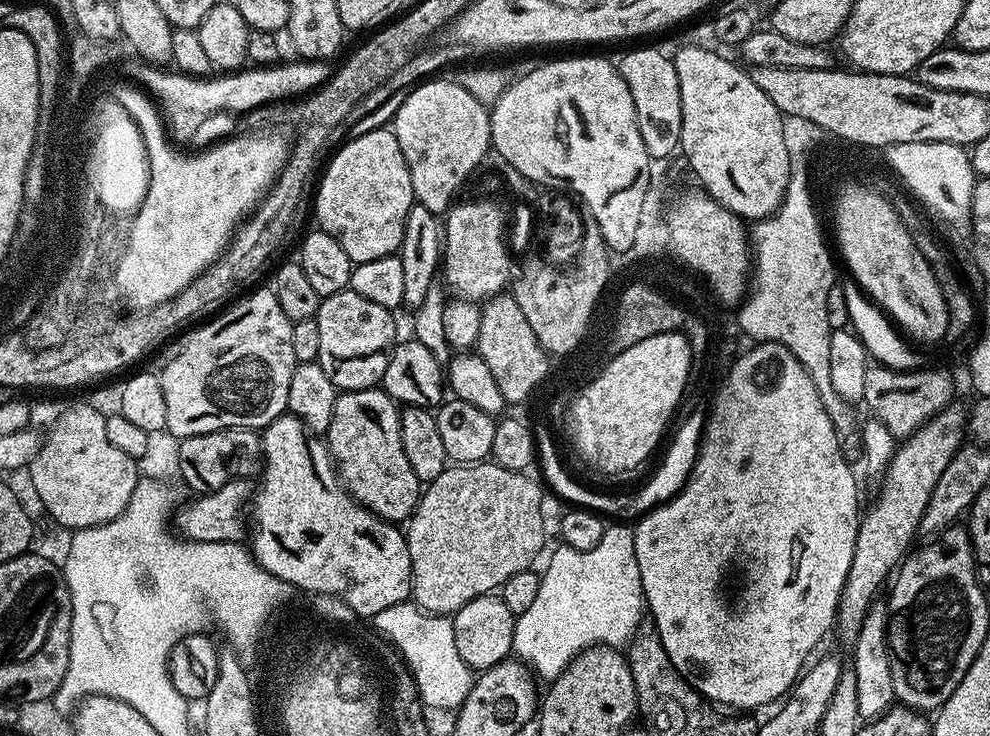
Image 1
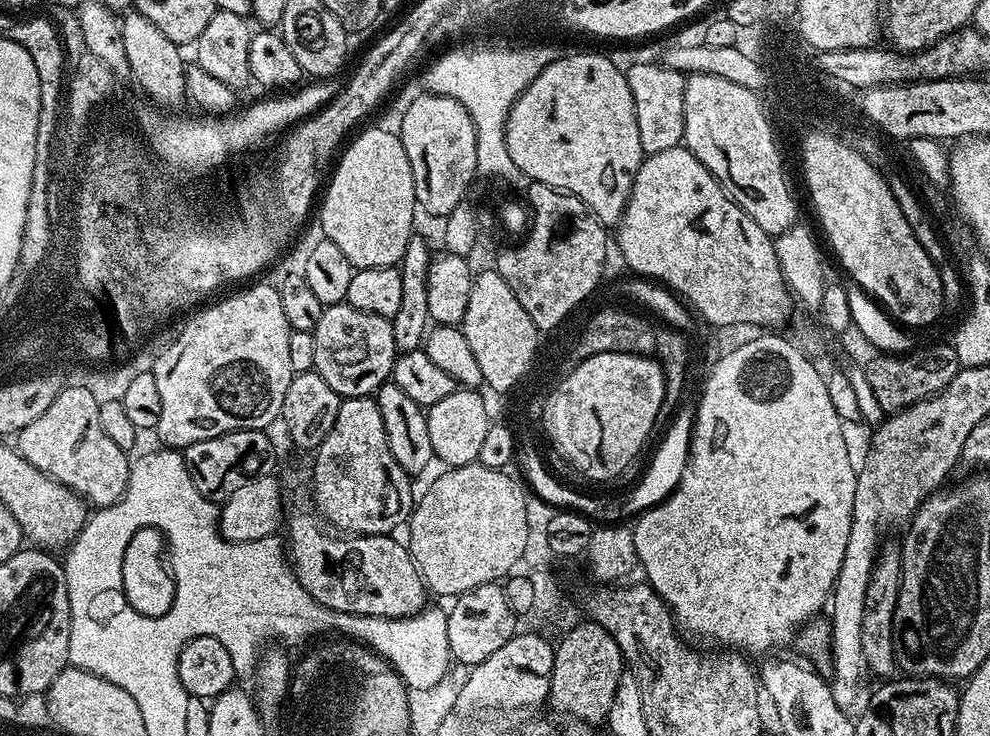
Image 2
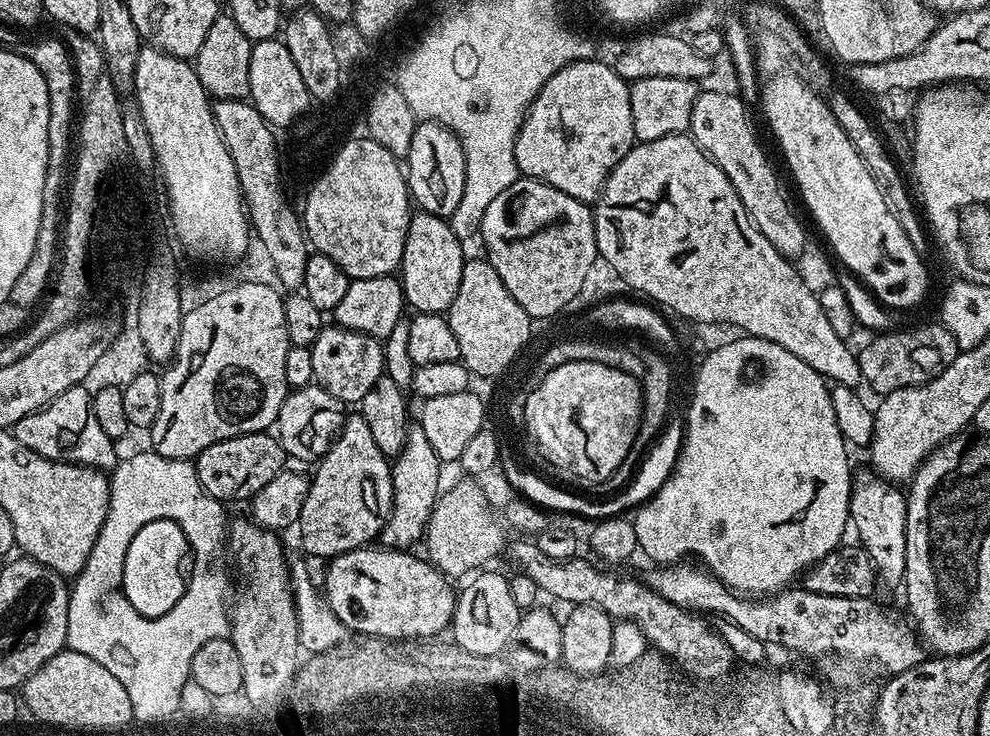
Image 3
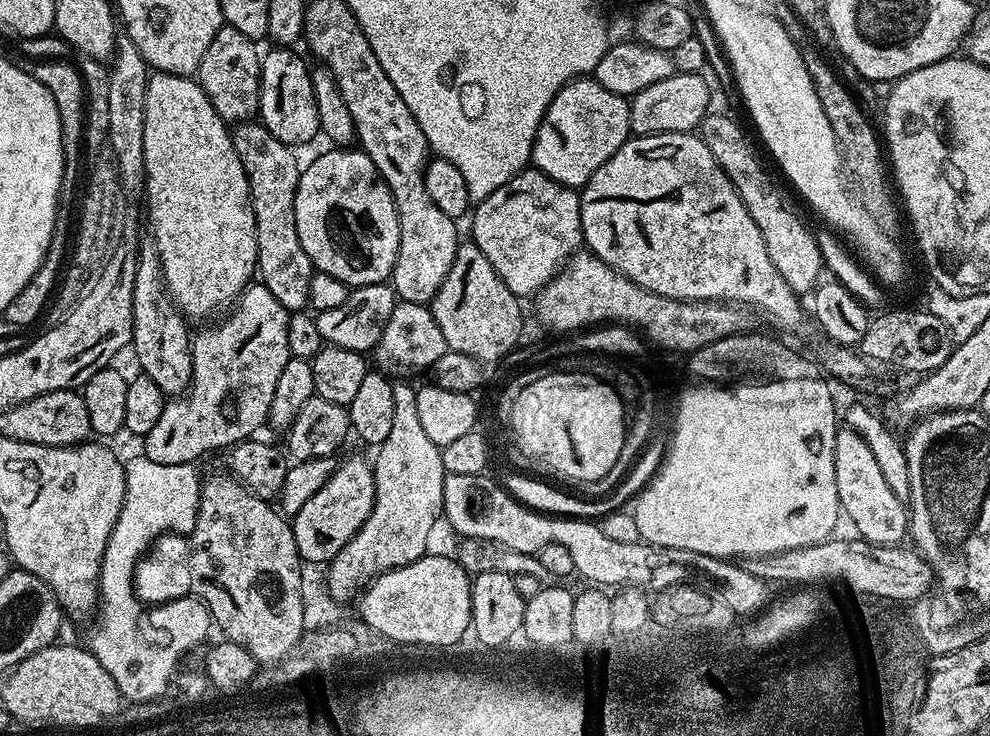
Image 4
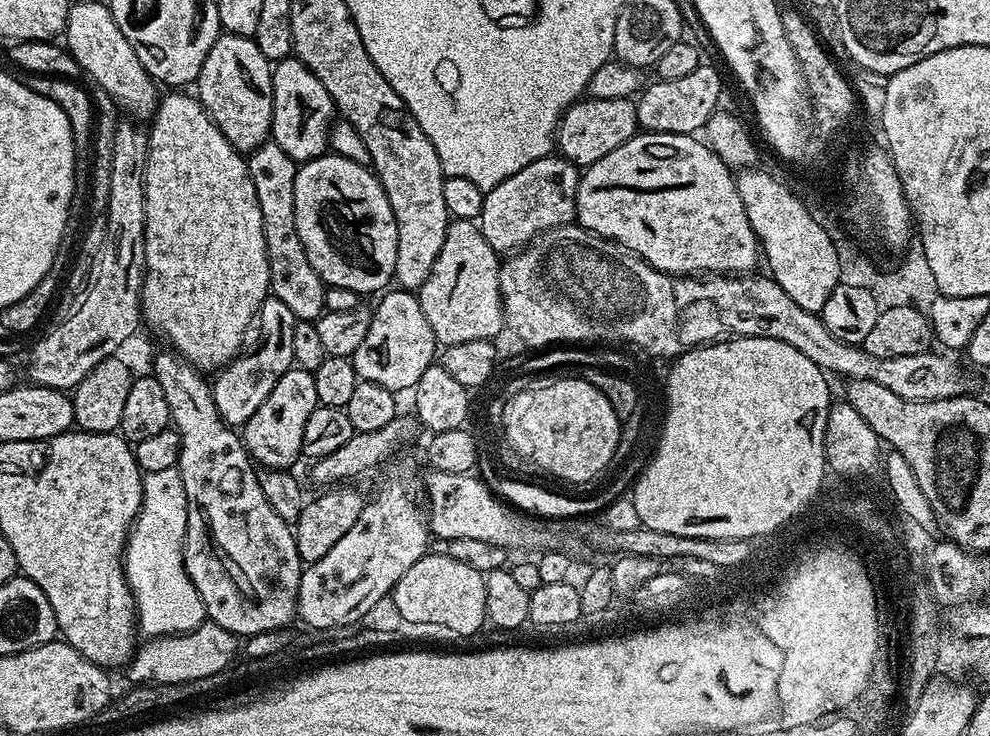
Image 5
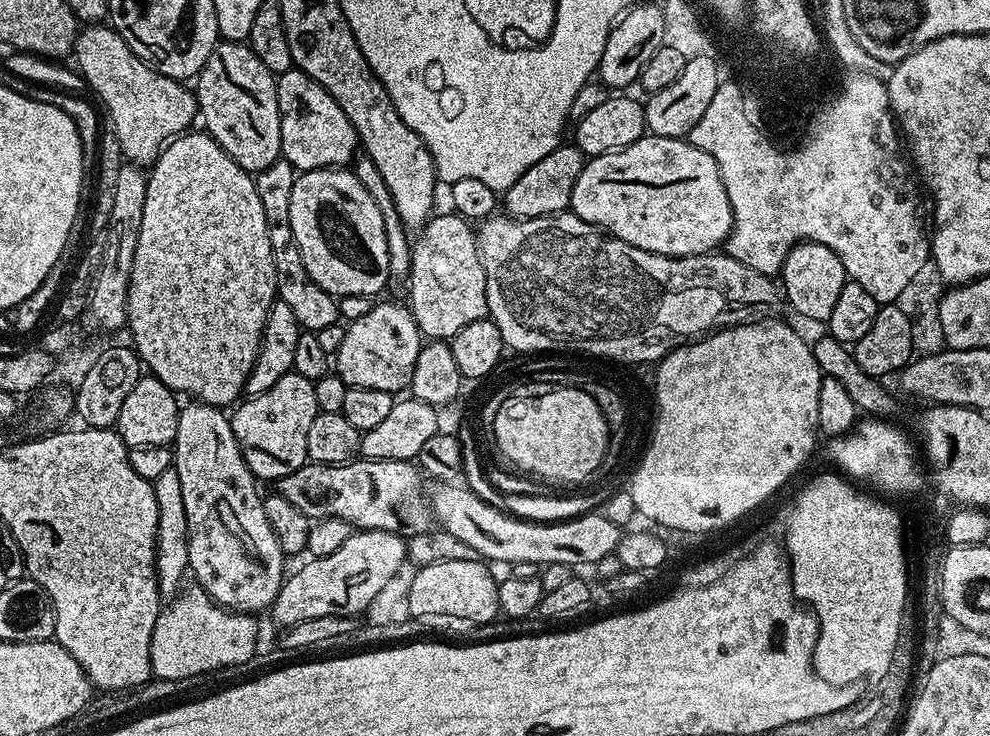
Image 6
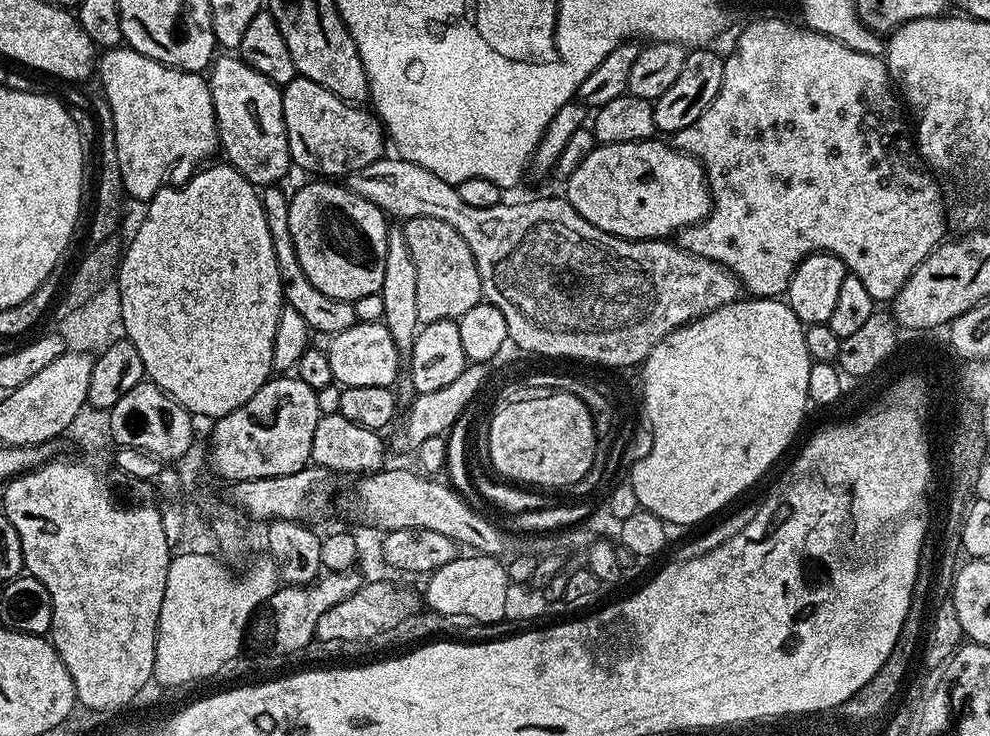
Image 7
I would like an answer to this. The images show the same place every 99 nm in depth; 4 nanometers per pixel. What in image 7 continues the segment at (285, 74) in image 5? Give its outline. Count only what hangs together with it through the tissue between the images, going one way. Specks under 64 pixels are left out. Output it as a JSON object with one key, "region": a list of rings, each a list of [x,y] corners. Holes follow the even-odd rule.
{"region":[[[297,76],[296,78],[292,79],[287,85],[285,85],[281,92],[283,94],[283,122],[286,126],[286,132],[287,132],[287,145],[290,146],[290,154],[292,158],[293,165],[298,169],[302,169],[306,172],[310,172],[312,176],[322,176],[328,178],[342,178],[347,176],[350,173],[353,173],[354,170],[360,170],[363,168],[363,166],[372,165],[376,160],[381,159],[383,157],[384,150],[384,144],[386,148],[386,142],[384,139],[384,131],[383,127],[381,126],[379,119],[372,115],[370,112],[369,114],[358,110],[355,105],[352,105],[351,103],[348,103],[347,101],[344,101],[341,99],[340,96],[334,95],[332,92],[326,90],[322,86],[318,86],[316,82],[312,82],[309,79],[306,79],[301,76]]]}

